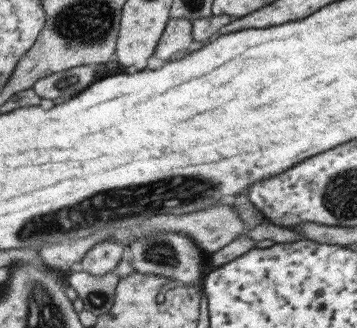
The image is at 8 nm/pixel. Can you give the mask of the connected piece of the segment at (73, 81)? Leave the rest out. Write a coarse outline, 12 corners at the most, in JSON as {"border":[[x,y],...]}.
{"border":[[81,65],[32,84],[40,98],[65,102],[93,82],[95,66]]}

